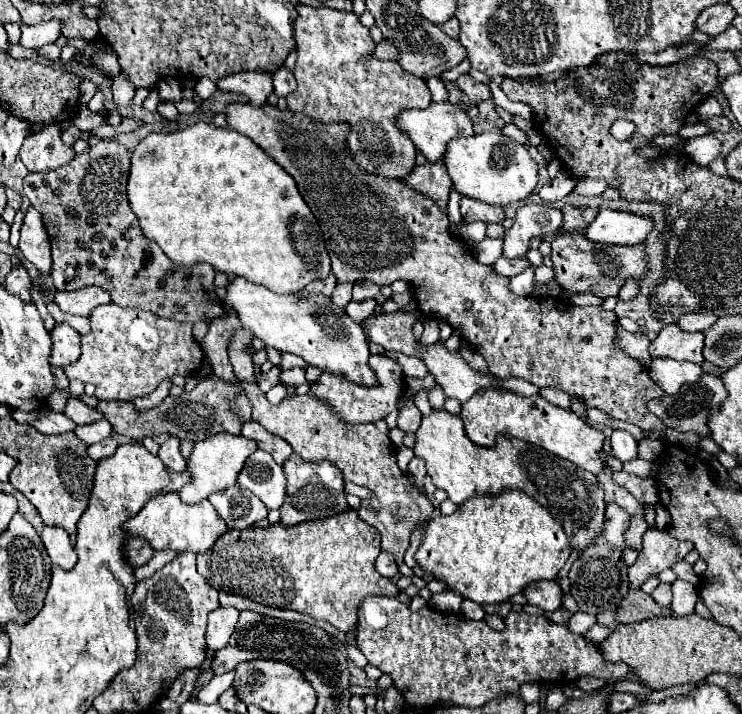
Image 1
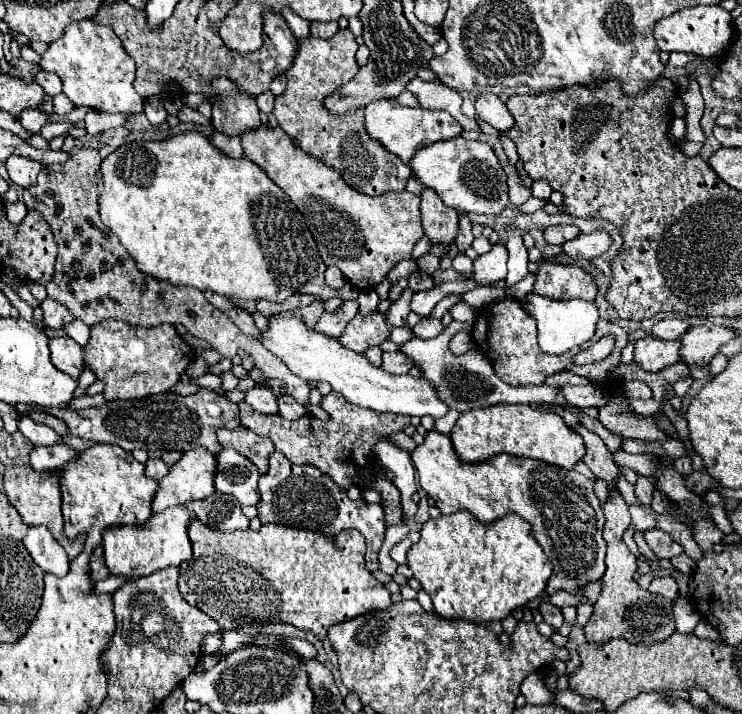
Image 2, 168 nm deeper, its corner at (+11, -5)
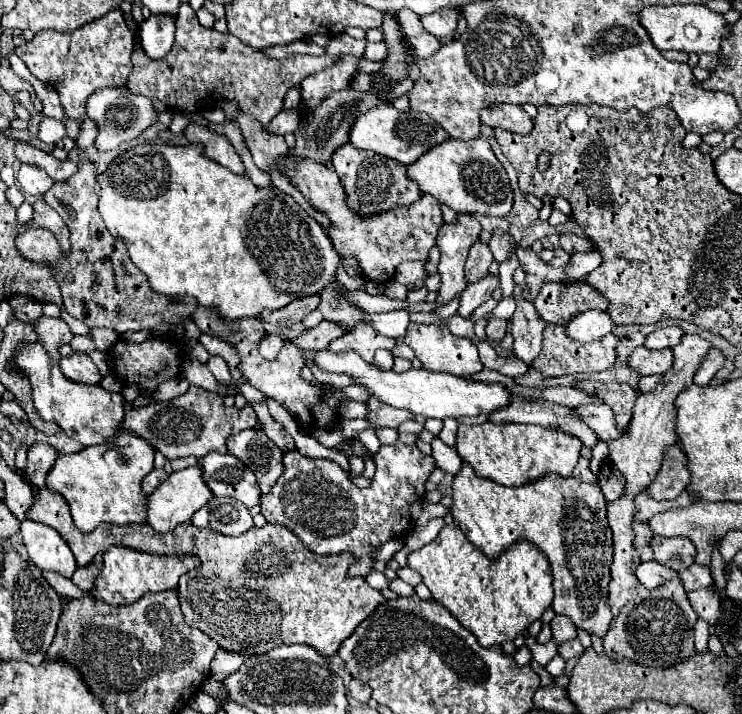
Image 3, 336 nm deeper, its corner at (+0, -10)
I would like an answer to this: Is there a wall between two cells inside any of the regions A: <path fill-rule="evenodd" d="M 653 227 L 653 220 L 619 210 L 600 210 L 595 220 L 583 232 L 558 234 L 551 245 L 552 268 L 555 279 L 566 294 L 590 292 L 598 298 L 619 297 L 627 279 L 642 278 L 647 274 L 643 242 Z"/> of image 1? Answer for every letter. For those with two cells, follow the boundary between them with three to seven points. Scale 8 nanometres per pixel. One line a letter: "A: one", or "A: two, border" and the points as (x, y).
A: two, border (583, 232), (590, 241), (602, 246), (642, 243)

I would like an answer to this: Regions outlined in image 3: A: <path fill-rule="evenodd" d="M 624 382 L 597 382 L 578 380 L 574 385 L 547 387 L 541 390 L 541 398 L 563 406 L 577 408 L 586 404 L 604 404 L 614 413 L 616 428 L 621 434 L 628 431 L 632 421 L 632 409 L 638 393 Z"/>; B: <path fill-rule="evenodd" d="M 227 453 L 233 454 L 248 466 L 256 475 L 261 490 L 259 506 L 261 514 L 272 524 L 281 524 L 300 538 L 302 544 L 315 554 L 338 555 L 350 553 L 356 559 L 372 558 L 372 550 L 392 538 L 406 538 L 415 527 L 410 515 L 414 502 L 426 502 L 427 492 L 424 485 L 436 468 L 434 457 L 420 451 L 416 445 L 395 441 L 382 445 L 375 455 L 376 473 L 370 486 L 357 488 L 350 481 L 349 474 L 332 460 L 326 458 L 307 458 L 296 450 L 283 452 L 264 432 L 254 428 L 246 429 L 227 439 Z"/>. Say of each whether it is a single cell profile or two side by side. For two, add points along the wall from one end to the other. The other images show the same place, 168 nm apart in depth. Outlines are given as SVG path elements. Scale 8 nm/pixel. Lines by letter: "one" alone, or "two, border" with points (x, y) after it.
A: two, border (573, 385), (590, 395), (595, 395), (603, 403)
B: two, border (285, 452), (282, 457), (282, 473), (271, 488), (261, 495)

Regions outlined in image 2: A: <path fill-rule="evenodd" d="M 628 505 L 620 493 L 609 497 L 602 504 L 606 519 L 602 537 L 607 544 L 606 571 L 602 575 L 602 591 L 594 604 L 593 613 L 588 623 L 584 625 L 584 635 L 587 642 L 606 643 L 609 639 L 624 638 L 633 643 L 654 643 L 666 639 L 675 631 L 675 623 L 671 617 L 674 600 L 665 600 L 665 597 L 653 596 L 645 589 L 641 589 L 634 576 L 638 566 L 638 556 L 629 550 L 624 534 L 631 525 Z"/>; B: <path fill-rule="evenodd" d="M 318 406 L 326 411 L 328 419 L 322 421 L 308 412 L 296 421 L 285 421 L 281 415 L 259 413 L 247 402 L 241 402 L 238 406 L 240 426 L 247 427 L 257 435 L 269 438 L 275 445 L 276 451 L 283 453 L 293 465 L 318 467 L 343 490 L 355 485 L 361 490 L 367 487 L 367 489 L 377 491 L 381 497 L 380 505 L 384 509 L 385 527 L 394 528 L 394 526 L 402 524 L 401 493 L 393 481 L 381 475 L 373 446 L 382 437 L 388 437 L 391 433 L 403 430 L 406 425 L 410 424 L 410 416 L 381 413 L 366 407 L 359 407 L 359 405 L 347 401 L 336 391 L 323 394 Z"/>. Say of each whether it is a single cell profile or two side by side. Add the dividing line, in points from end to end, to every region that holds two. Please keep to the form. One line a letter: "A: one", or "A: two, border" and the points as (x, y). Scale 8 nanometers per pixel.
A: one
B: one

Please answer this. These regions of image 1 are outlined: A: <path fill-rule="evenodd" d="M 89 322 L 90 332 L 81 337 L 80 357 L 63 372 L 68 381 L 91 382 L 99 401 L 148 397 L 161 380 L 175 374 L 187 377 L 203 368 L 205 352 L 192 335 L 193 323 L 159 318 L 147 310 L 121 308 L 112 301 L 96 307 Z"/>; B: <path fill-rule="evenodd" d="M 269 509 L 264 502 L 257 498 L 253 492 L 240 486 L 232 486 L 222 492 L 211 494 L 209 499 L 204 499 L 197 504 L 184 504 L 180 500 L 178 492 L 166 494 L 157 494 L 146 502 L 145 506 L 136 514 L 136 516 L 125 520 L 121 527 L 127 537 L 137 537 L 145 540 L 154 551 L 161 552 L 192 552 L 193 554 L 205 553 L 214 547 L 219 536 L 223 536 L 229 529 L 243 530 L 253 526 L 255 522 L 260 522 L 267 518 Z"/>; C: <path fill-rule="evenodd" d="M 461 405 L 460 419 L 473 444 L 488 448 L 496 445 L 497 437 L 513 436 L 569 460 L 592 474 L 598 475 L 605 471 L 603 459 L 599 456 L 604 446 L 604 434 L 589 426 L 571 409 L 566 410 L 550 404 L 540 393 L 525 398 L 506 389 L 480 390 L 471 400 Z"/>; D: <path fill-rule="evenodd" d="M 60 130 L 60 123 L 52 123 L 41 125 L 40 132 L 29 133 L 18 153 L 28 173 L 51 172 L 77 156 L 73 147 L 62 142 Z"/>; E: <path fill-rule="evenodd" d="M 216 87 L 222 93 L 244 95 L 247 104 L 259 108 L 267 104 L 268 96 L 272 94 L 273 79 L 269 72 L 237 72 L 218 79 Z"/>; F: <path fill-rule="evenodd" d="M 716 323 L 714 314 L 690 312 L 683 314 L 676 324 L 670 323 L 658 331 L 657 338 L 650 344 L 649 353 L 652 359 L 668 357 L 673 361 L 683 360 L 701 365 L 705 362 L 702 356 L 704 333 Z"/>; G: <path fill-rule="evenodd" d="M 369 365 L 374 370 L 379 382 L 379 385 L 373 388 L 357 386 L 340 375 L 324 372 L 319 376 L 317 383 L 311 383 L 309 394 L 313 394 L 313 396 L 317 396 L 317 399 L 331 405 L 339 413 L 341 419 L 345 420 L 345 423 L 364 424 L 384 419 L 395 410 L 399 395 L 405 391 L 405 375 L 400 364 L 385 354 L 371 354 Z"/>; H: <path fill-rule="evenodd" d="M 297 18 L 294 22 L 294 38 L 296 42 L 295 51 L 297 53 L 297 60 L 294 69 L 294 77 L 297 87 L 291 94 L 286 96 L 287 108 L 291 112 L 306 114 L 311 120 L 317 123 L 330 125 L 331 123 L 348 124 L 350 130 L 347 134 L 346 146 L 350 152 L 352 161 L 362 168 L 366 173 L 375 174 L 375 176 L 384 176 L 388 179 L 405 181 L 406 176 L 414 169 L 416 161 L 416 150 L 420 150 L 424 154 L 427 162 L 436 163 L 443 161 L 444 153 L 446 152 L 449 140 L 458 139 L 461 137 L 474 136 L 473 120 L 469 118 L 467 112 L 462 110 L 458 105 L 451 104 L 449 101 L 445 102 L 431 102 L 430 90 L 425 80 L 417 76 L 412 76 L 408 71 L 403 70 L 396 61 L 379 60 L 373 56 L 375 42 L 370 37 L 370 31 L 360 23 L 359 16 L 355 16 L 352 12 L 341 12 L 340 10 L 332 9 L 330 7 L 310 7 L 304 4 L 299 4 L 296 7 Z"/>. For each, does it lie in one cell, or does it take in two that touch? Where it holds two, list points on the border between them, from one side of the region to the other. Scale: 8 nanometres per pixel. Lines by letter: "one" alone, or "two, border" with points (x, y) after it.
A: one
B: two, border (209, 499), (223, 522), (229, 528)
C: one
D: one
E: one
F: two, border (675, 324), (684, 331), (693, 332), (699, 330), (702, 332)
G: one
H: two, border (431, 103), (426, 107), (405, 108), (395, 116), (394, 124), (417, 149)

